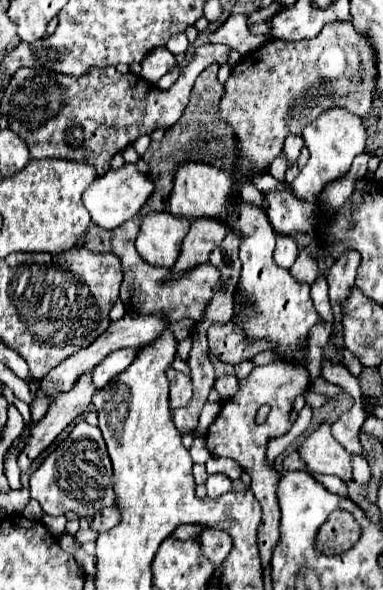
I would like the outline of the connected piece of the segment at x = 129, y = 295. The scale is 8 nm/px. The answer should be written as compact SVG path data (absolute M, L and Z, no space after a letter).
M135 217L133 221L129 221L129 225L121 225L121 229L117 229L117 233L105 233L105 229L89 229L85 235L85 247L89 247L95 253L115 253L121 259L123 265L123 283L121 283L121 299L125 303L127 313L165 313L169 317L171 323L179 321L179 319L191 319L195 323L201 321L201 317L205 315L205 307L209 305L213 293L219 289L221 285L221 273L219 269L215 269L213 265L201 265L195 267L193 271L185 273L179 281L169 281L163 283L163 279L171 273L167 269L161 267L153 267L147 261L141 259L141 255L135 249L135 237L139 233L139 217Z

